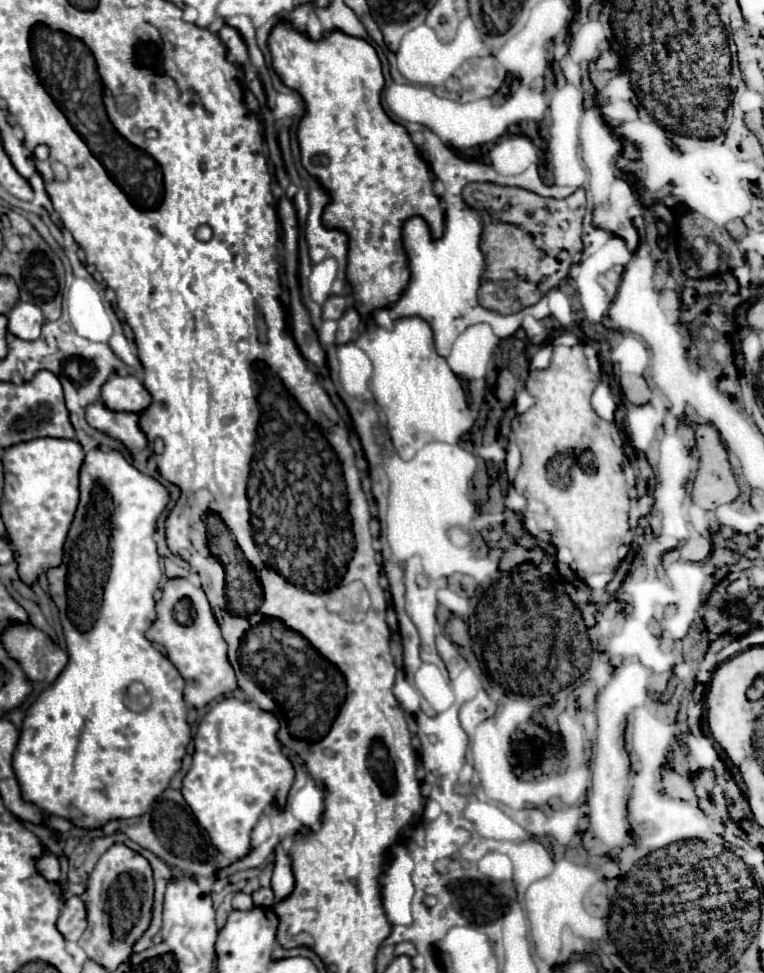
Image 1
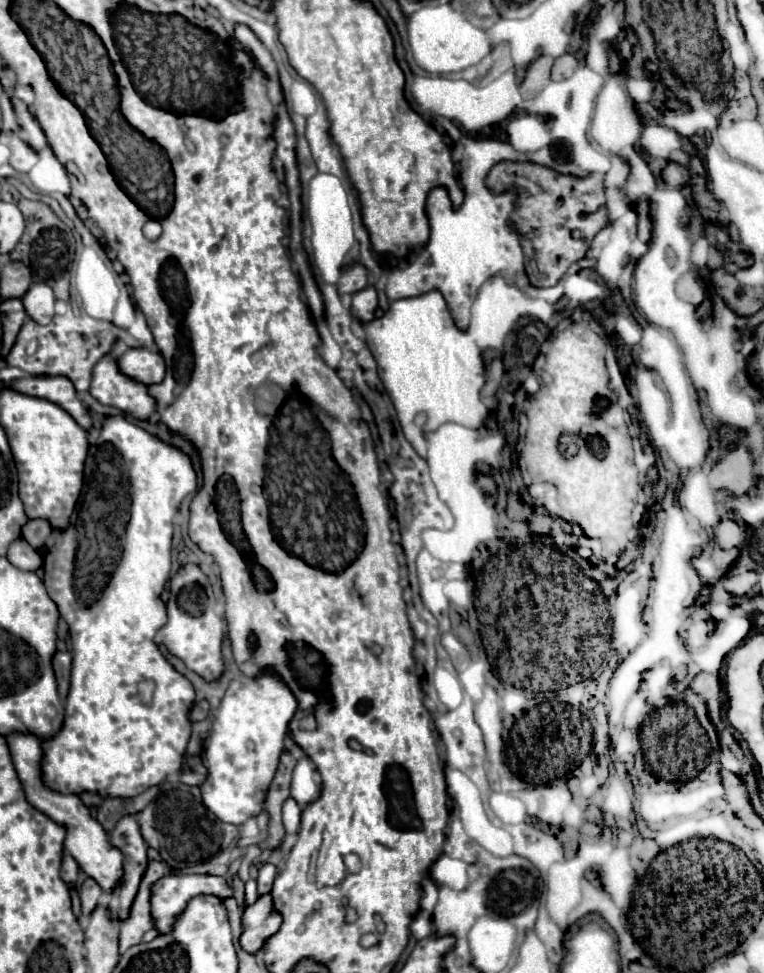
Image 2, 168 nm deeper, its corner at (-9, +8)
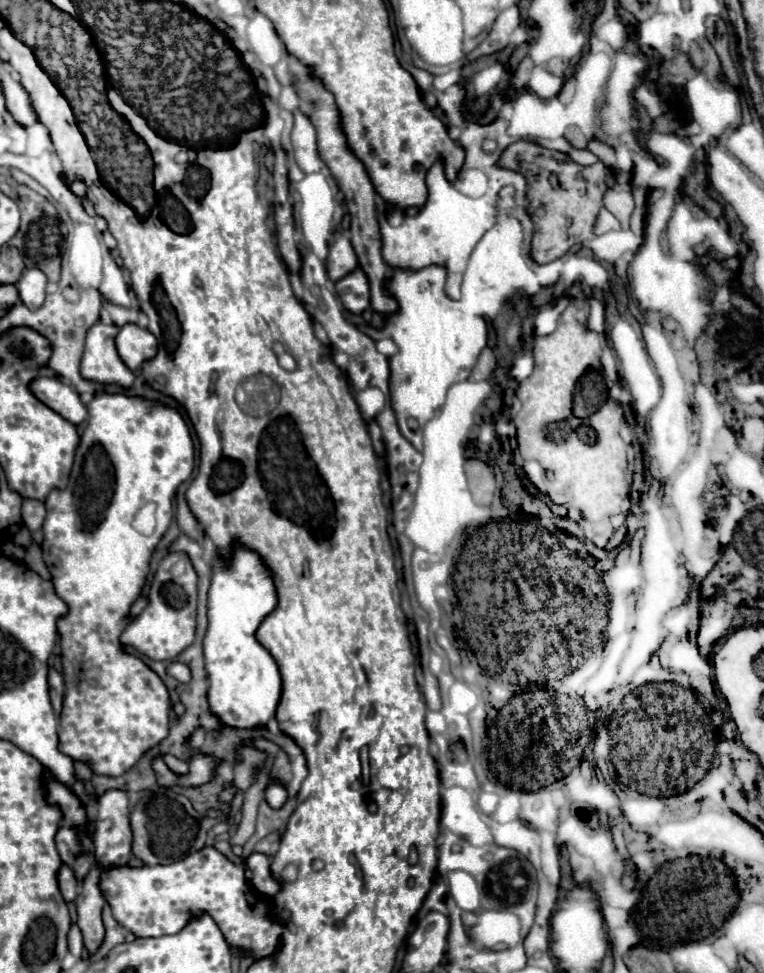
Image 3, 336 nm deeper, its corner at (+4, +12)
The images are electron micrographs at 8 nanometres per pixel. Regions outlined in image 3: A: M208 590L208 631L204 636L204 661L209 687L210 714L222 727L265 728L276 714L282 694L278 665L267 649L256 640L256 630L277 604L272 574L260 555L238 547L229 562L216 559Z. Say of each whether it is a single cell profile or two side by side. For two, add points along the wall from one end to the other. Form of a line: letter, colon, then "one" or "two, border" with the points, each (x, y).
A: one

